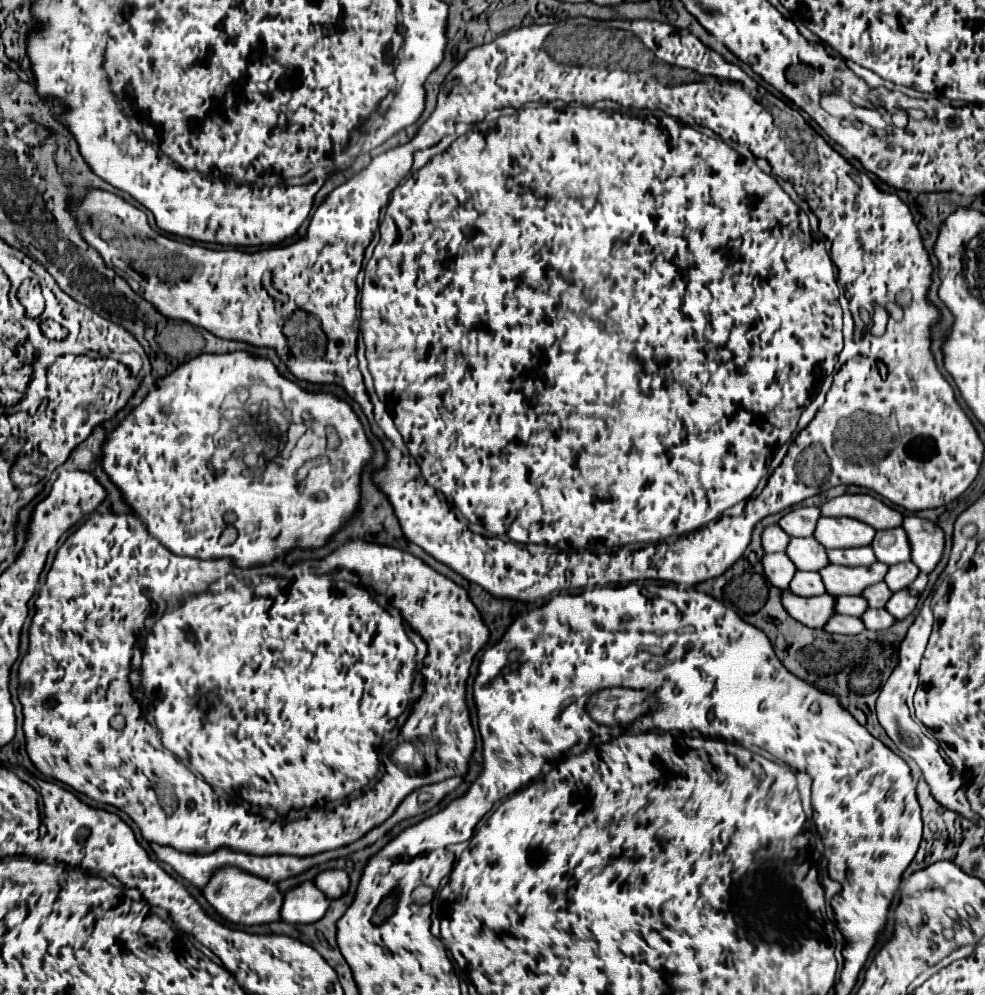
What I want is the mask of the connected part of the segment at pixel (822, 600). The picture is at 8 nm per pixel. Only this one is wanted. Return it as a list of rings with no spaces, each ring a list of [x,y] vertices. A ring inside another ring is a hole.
[[[783,592],[783,606],[785,610],[799,620],[801,624],[809,628],[823,628],[827,620],[835,614],[835,598],[829,594],[813,596],[813,598],[801,598],[793,592]]]

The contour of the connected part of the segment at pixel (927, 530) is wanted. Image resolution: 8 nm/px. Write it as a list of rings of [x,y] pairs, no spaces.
[[[905,516],[903,528],[909,536],[913,562],[925,574],[931,574],[945,552],[945,532],[931,520]]]

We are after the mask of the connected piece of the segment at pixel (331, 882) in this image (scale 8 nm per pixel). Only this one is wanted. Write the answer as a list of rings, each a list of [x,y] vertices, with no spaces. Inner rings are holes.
[[[327,870],[315,878],[315,886],[321,892],[325,892],[325,896],[331,900],[345,896],[345,890],[349,890],[349,884],[351,884],[349,874],[343,870]]]

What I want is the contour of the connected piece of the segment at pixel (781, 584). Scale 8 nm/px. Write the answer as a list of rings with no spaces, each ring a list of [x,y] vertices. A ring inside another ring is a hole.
[[[765,554],[763,568],[765,568],[767,580],[781,590],[789,588],[789,582],[793,580],[793,576],[797,572],[795,564],[785,554]]]

